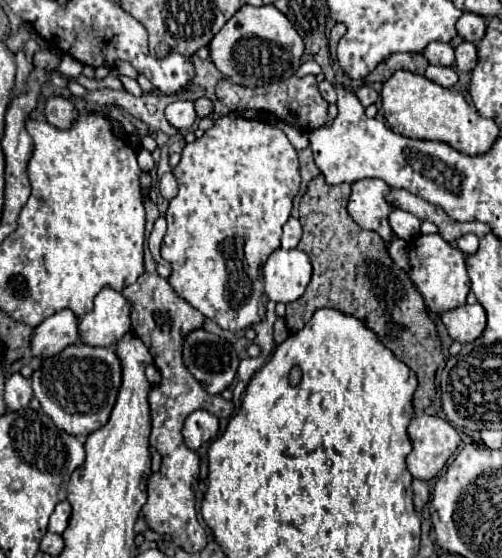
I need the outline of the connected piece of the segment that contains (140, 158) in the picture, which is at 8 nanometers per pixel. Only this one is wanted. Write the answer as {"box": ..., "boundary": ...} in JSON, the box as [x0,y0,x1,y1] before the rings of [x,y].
{"box":[137,148,155,172],"boundary":[[[140,148],[137,151],[137,161],[140,169],[144,172],[149,172],[155,166],[155,161],[152,157],[152,153],[144,148]]]}

